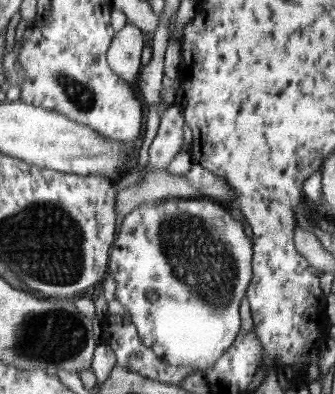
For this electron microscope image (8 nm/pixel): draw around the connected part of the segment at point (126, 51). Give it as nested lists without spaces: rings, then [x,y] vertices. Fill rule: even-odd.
[[[130,23],[114,35],[114,40],[108,50],[109,67],[126,82],[135,84],[140,78],[143,68],[141,54],[145,43],[146,37],[141,27]]]

